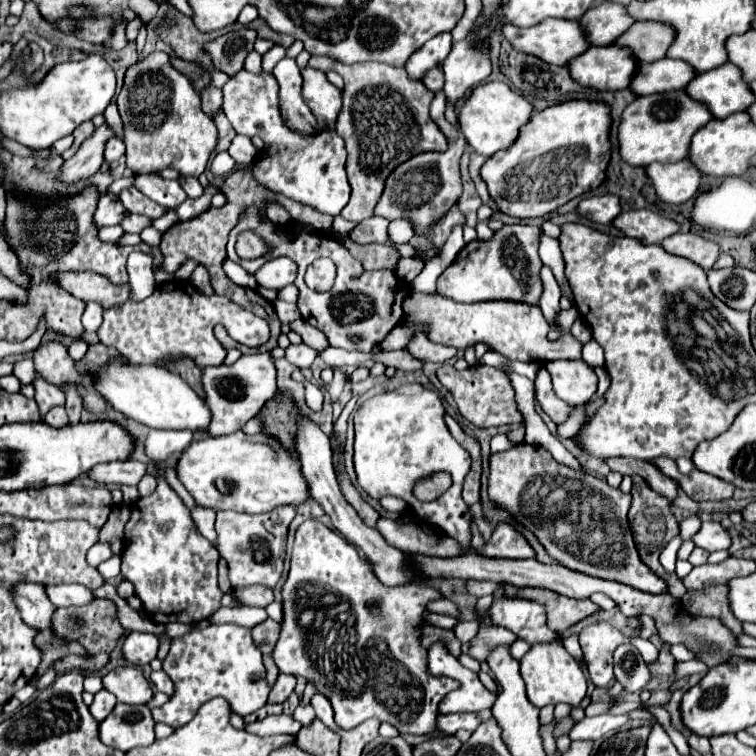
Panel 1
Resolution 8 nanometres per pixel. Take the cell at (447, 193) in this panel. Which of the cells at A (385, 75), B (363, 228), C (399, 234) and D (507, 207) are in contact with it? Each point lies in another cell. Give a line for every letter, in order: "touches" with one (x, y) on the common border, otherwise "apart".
A: touches (400, 164)
B: touches (382, 217)
C: touches (406, 219)
D: apart

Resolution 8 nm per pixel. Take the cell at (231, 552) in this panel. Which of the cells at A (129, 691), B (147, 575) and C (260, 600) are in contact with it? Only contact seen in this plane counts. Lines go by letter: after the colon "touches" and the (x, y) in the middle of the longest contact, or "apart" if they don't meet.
A: apart
B: touches (218, 552)
C: touches (253, 585)

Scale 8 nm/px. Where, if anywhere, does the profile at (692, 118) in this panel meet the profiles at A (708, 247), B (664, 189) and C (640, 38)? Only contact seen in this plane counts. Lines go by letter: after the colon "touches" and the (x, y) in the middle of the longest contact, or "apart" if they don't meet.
A: apart
B: touches (665, 163)
C: apart

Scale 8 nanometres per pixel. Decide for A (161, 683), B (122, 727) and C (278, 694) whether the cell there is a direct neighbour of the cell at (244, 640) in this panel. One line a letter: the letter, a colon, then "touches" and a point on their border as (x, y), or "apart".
A: touches (171, 680)
B: touches (152, 715)
C: touches (268, 694)

